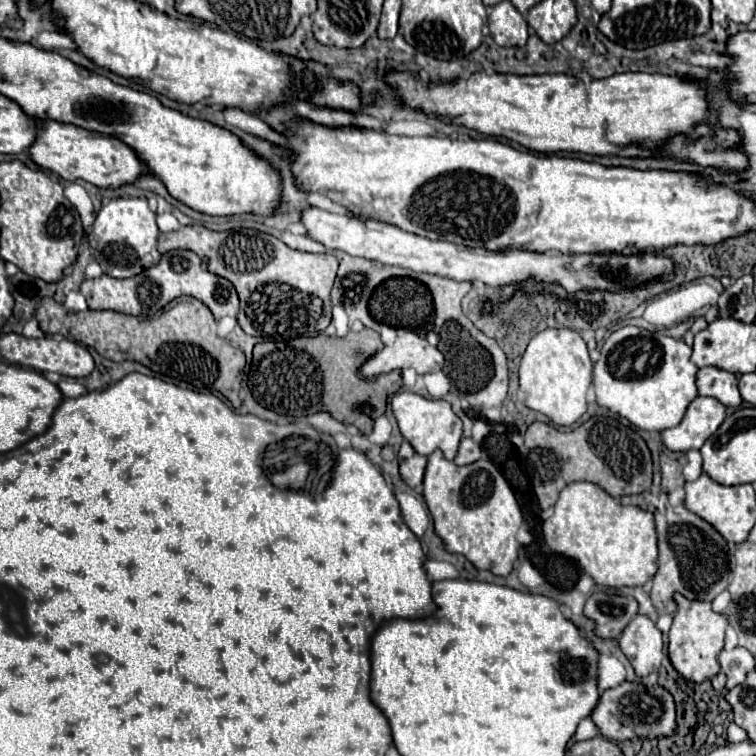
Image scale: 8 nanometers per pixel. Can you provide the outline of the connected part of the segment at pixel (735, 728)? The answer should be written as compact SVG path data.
M731 723L729 729L727 729L727 741L729 741L729 743L741 743L741 741L745 741L745 739L747 739L747 733L745 733L739 725Z

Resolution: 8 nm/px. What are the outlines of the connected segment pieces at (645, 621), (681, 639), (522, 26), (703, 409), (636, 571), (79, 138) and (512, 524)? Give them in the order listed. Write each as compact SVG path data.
M637 615L619 637L619 647L633 665L637 677L647 677L661 667L663 633L649 617Z
M673 595L677 603L677 613L673 617L673 625L669 629L669 661L675 671L691 683L701 683L705 679L713 679L719 673L717 655L725 643L725 631L729 627L727 617L713 613L711 603L705 601L689 601L683 595Z
M501 1L491 9L487 25L493 41L501 47L523 47L527 43L527 21L509 1Z
M695 397L683 421L677 427L661 431L661 443L669 451L689 451L701 449L701 445L717 431L725 419L725 405L713 397Z
M579 481L569 483L555 507L553 515L543 521L543 539L553 553L565 555L573 559L583 573L587 573L597 585L609 587L609 589L621 589L621 587L641 587L653 575L657 573L657 535L655 535L655 521L649 511L643 511L639 507L625 507L617 503L611 495L607 495L599 485Z
M39 121L39 135L29 147L29 153L41 169L53 171L67 181L83 179L99 189L117 189L127 183L135 183L139 177L149 173L139 155L121 139L57 121Z
M435 451L425 469L423 499L433 515L433 529L449 553L465 555L477 569L489 569L493 575L511 573L519 551L515 535L524 518L511 487L489 457L457 467L441 451Z

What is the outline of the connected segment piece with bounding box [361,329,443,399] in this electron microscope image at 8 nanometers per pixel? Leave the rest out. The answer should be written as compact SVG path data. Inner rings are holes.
M397 329L397 339L395 339L395 343L383 347L379 353L375 353L373 357L369 357L369 359L363 363L363 367L361 367L361 377L371 379L371 377L375 377L375 375L389 373L389 371L393 371L393 369L402 369L401 387L403 387L403 371L405 371L407 367L411 367L411 369L417 371L415 385L413 385L411 389L407 389L407 391L409 391L409 393L417 393L418 395L425 397L425 399L433 399L433 397L429 395L427 387L425 387L425 379L423 379L423 377L427 375L425 373L437 373L437 371L443 371L443 355L441 355L441 351L439 351L437 347L431 347L423 337L419 337L419 335L413 333L413 331Z

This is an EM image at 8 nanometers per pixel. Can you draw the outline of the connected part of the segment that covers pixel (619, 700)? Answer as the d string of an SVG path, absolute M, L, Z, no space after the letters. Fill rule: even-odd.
M621 683L619 687L607 689L599 695L599 703L595 711L591 711L591 719L601 731L603 737L611 741L629 741L633 737L665 737L675 731L675 703L667 689L655 685L647 689L645 685L637 683Z

